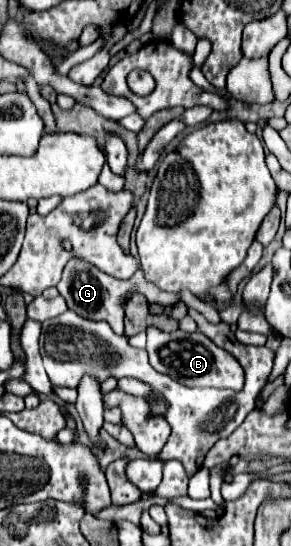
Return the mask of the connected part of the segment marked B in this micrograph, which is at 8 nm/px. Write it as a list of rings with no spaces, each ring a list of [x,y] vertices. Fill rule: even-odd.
[[[147,328],[147,352],[151,366],[171,376],[183,386],[189,388],[229,388],[235,392],[243,390],[243,368],[239,368],[239,362],[229,354],[223,352],[223,348],[211,344],[207,336],[201,336],[201,332],[159,332],[157,328]]]

